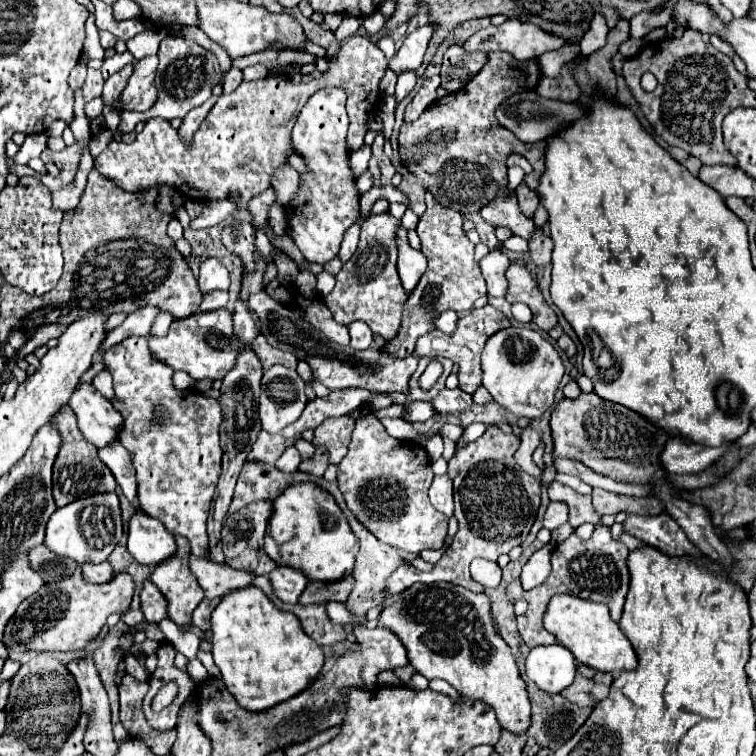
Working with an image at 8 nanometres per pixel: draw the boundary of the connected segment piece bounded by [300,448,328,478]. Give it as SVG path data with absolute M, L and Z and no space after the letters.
M316 448L316 456L312 460L308 460L308 462L302 462L300 464L300 472L310 472L310 474L314 474L314 476L320 478L324 474L326 466L328 466L328 458L326 458L324 450Z

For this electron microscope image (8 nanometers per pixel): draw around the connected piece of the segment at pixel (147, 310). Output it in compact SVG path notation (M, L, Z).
M144 306L144 308L138 308L136 312L128 314L120 326L116 326L112 332L108 332L108 336L104 338L104 344L100 346L100 354L104 354L108 348L112 348L114 344L120 344L122 340L126 340L130 336L148 336L150 326L152 326L154 318L158 316L158 312L160 312L158 308Z

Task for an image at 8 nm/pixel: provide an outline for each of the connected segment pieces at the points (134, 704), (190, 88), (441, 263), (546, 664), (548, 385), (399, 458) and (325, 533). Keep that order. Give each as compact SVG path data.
M130 674L122 678L120 684L120 722L128 730L132 738L138 738L144 742L146 736L156 736L158 730L154 730L144 714L142 714L142 700L148 692L148 682L138 682Z
M166 36L160 42L158 50L158 72L156 72L156 86L158 86L158 102L140 114L140 122L146 122L154 116L172 120L172 118L184 118L192 108L204 104L212 96L212 88L218 84L220 78L220 66L216 56L196 44L194 40L186 40L180 36Z
M426 192L426 212L418 220L416 232L422 240L422 254L428 258L428 268L416 286L416 290L408 296L404 304L404 316L402 316L402 328L398 336L384 346L384 350L390 356L406 358L414 352L416 340L422 334L428 334L434 330L432 320L444 312L444 310L468 310L468 306L474 304L476 298L486 296L486 282L480 274L480 266L474 260L474 244L464 236L462 230L462 214L444 208L442 204L436 204L432 200L432 194Z
M562 644L536 646L526 658L526 676L544 692L560 694L574 680L576 664L572 652Z
M510 326L488 338L482 352L482 384L492 398L508 412L538 418L554 402L554 392L564 376L564 364L558 350L544 340L536 330Z
M364 414L356 420L350 450L338 464L338 488L344 494L346 506L380 542L412 554L442 548L448 518L428 500L432 478L424 446L392 438L374 414Z
M292 484L274 500L274 514L268 524L264 550L278 566L296 568L296 570L304 572L304 576L308 580L336 582L336 580L342 580L348 574L352 574L356 552L358 552L358 540L356 540L354 532L348 528L348 522L346 522L342 510L338 508L338 504L334 502L334 498L328 492L324 492L322 488L318 488L314 484Z

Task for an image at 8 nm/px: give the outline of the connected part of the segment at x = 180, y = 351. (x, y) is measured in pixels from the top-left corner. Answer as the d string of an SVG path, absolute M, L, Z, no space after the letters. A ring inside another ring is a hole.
M226 308L214 312L196 312L186 320L174 320L166 338L148 338L152 356L168 364L174 370L184 370L194 380L222 380L236 364L236 356L242 350L232 346L232 314Z

